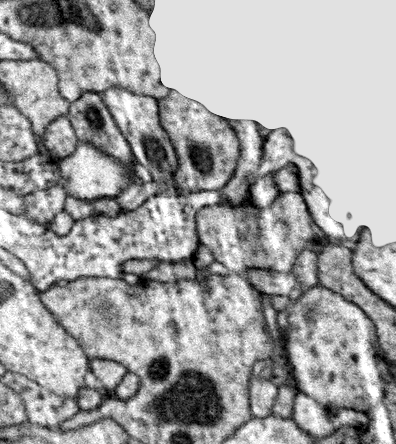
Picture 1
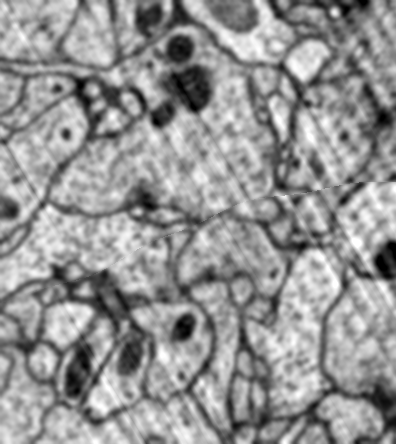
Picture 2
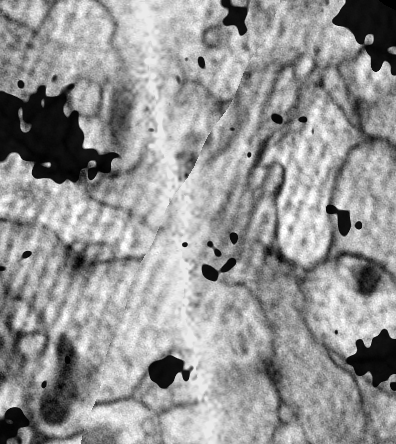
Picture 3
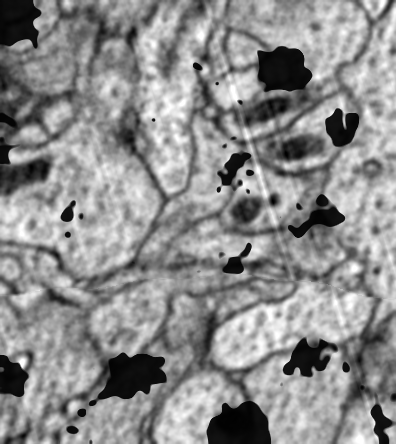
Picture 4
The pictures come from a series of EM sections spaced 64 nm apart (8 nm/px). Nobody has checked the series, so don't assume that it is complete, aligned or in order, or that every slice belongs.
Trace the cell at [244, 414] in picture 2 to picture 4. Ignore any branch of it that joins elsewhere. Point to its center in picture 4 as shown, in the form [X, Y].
[316, 255]

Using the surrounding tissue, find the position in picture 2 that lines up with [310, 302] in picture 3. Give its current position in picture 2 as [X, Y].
[350, 214]

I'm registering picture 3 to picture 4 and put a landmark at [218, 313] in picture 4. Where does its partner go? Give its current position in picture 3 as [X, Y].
[267, 243]

